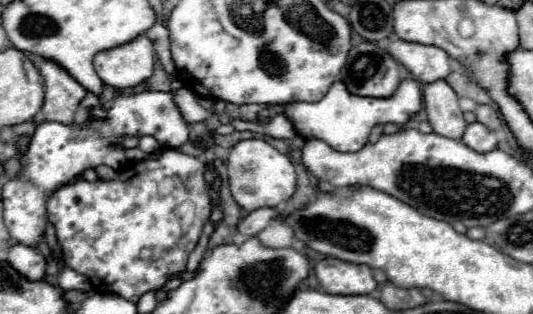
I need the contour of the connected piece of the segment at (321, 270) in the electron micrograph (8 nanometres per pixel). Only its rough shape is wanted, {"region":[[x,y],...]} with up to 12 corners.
{"region":[[333,257],[315,265],[323,291],[367,295],[377,287],[369,265]]}

